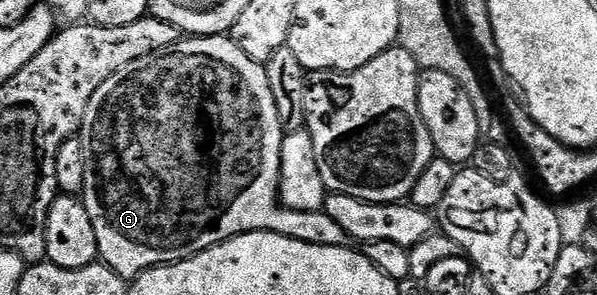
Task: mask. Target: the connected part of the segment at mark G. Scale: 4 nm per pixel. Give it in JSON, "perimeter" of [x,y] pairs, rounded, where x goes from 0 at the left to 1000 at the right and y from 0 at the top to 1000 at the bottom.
{"perimeter":[[[322,119],[296,139],[283,166],[245,186],[204,227],[204,241],[184,254],[184,268],[178,268],[178,281],[171,281],[164,308],[157,308],[157,336],[151,336],[151,363],[144,363],[144,390],[137,403],[137,431],[131,454],[137,512],[144,525],[144,620],[137,678],[151,729],[151,756],[157,756],[157,797],[164,797],[166,881],[201,939],[226,946],[246,912],[263,912],[268,898],[288,898],[293,885],[308,885],[407,790],[464,790],[521,831],[581,834],[586,807],[566,756],[559,756],[559,742],[536,722],[492,715],[469,692],[469,556],[476,458],[466,363],[459,349],[459,308],[452,308],[447,231],[437,210],[419,200],[419,186],[412,186],[412,173],[405,173],[405,159],[399,159],[387,122]]]}

